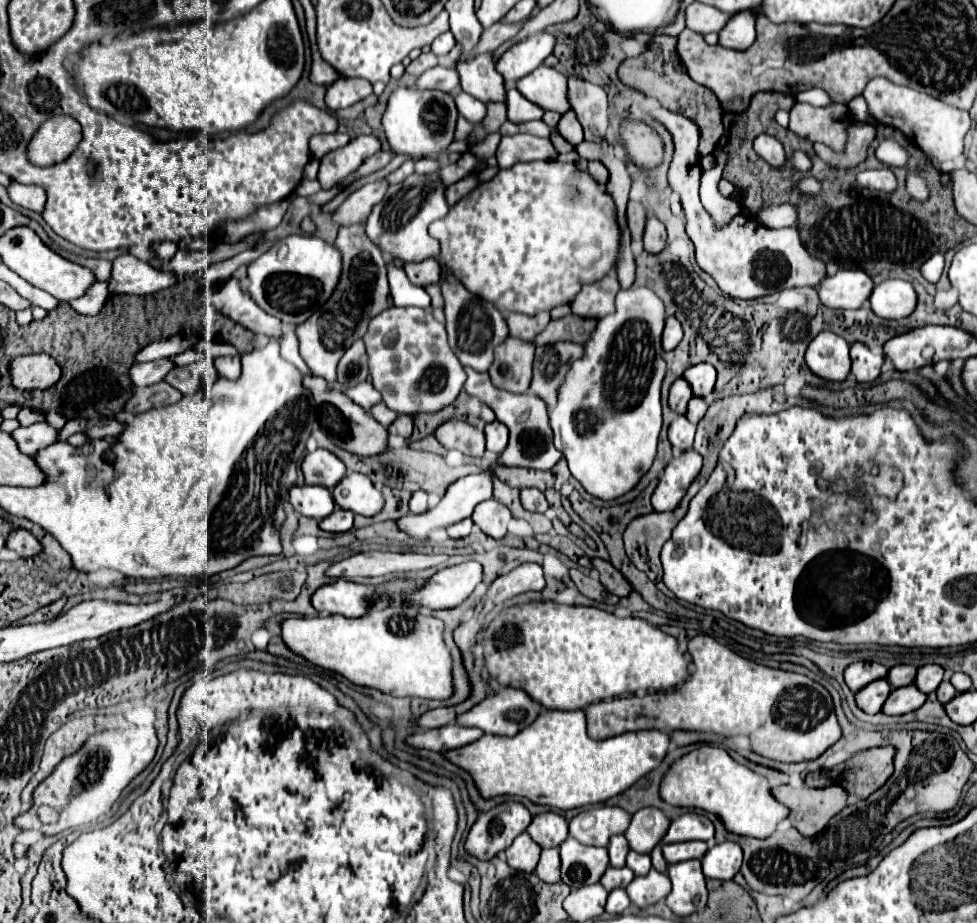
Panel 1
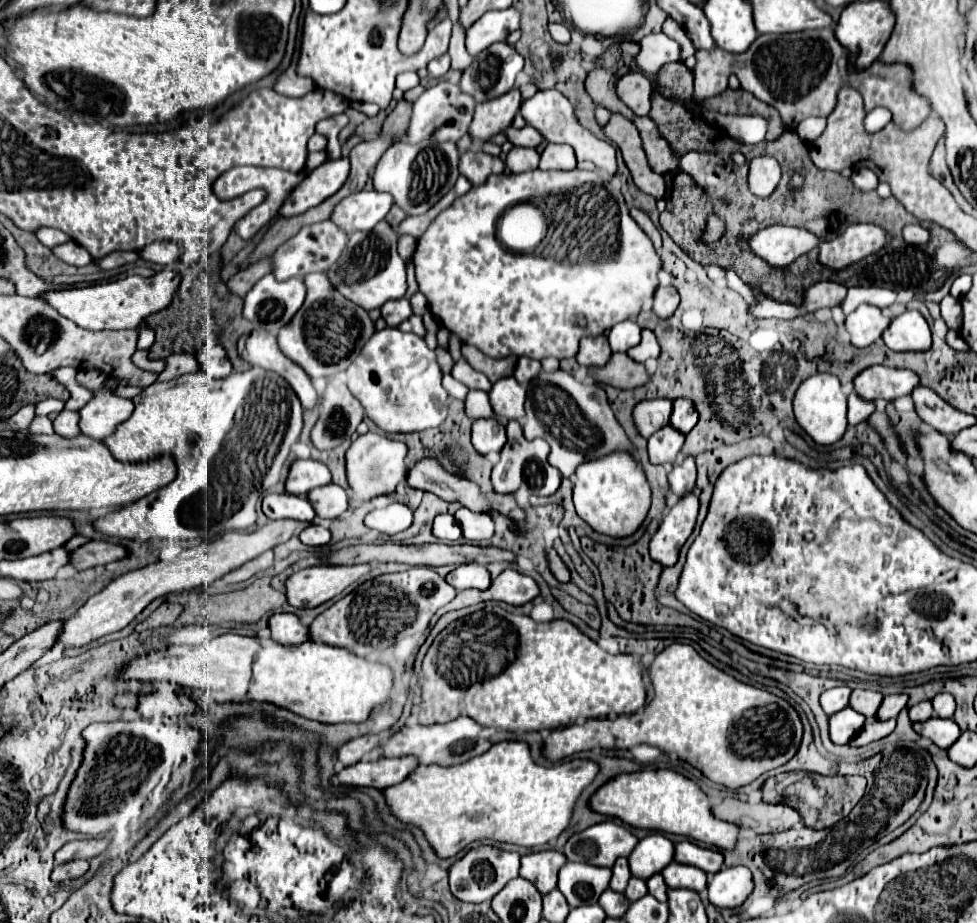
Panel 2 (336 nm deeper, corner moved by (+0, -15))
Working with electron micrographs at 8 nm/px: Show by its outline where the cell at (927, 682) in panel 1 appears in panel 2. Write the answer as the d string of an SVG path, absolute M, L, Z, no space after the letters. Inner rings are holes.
M886 695L878 707L876 719L886 721L886 719L894 719L908 703L908 695Z

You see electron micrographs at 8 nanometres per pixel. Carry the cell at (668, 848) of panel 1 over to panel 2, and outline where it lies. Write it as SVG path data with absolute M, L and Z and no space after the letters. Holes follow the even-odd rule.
M670 863L662 877L670 889L692 889L696 893L702 893L706 889L706 873L692 865L682 863Z

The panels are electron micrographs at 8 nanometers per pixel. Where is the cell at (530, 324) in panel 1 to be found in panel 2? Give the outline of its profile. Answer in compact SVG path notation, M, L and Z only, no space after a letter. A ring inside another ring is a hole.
M520 357L518 365L516 365L516 371L514 371L514 379L520 385L526 387L538 373L540 373L540 361L534 361L534 359L528 359L528 357Z

